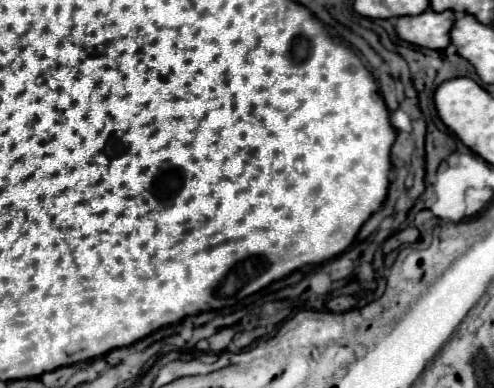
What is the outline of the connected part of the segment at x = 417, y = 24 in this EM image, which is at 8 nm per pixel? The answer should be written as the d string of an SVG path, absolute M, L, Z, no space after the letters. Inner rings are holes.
M425 10L417 16L403 16L395 24L395 32L399 38L431 50L443 50L449 46L451 38L449 32L453 28L455 14L447 12L433 12Z

